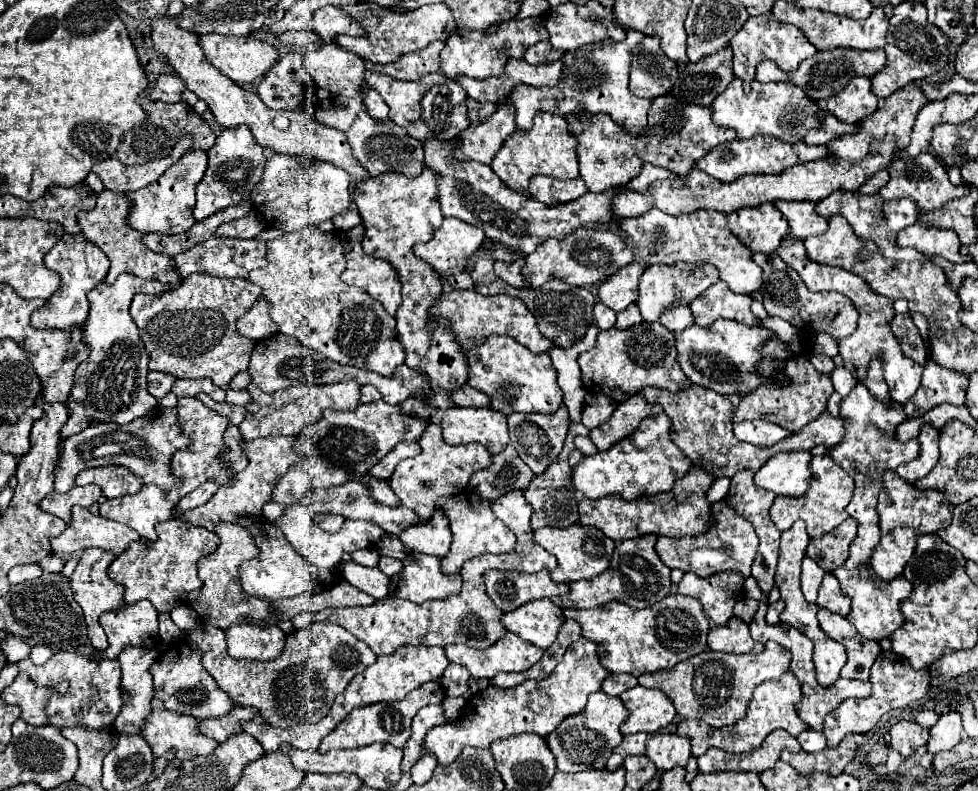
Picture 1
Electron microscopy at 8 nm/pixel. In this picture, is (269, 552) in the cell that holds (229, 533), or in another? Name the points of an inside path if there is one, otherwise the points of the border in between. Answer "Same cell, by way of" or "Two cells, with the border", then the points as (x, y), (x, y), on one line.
Two cells, with the border (250, 528), (259, 553), (257, 557), (244, 561), (239, 566), (239, 584), (247, 596), (259, 597), (273, 603)

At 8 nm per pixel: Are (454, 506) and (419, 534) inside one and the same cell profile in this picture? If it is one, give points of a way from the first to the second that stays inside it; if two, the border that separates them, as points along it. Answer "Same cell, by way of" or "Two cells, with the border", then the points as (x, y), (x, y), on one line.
Two cells, with the border (435, 509), (442, 509), (446, 512), (450, 522), (450, 529), (452, 530), (450, 550), (445, 557), (441, 558)

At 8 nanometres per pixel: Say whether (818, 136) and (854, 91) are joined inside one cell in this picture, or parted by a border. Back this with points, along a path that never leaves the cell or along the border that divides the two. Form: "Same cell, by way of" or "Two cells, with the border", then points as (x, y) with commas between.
Two cells, with the border (820, 103), (821, 106), (824, 106), (824, 109), (828, 109), (832, 115), (835, 115), (844, 123), (862, 122)

